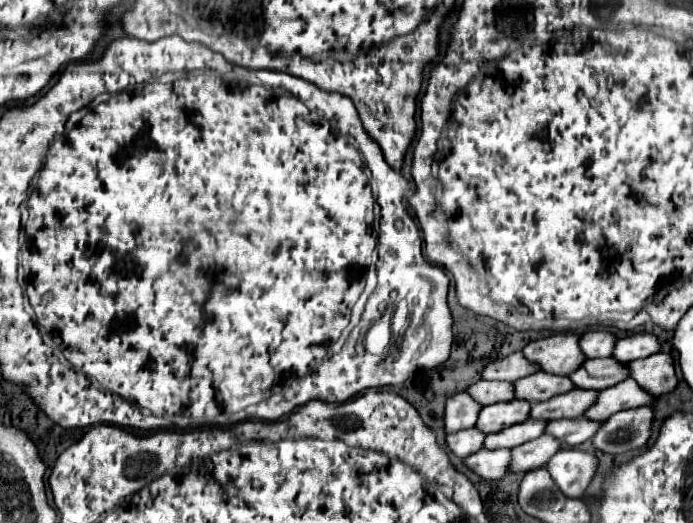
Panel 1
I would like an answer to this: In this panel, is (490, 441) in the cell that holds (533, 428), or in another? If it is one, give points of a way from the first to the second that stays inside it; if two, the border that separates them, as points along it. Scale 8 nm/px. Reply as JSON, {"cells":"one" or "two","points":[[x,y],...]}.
{"cells":"one","points":[[511,436]]}

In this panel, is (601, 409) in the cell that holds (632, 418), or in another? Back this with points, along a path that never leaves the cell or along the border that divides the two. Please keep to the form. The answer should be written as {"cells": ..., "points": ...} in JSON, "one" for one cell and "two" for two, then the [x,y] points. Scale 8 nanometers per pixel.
{"cells":"two","points":[[601,422],[606,421],[611,415],[614,415],[615,413],[618,413],[622,410],[634,409],[642,406],[652,406]]}

